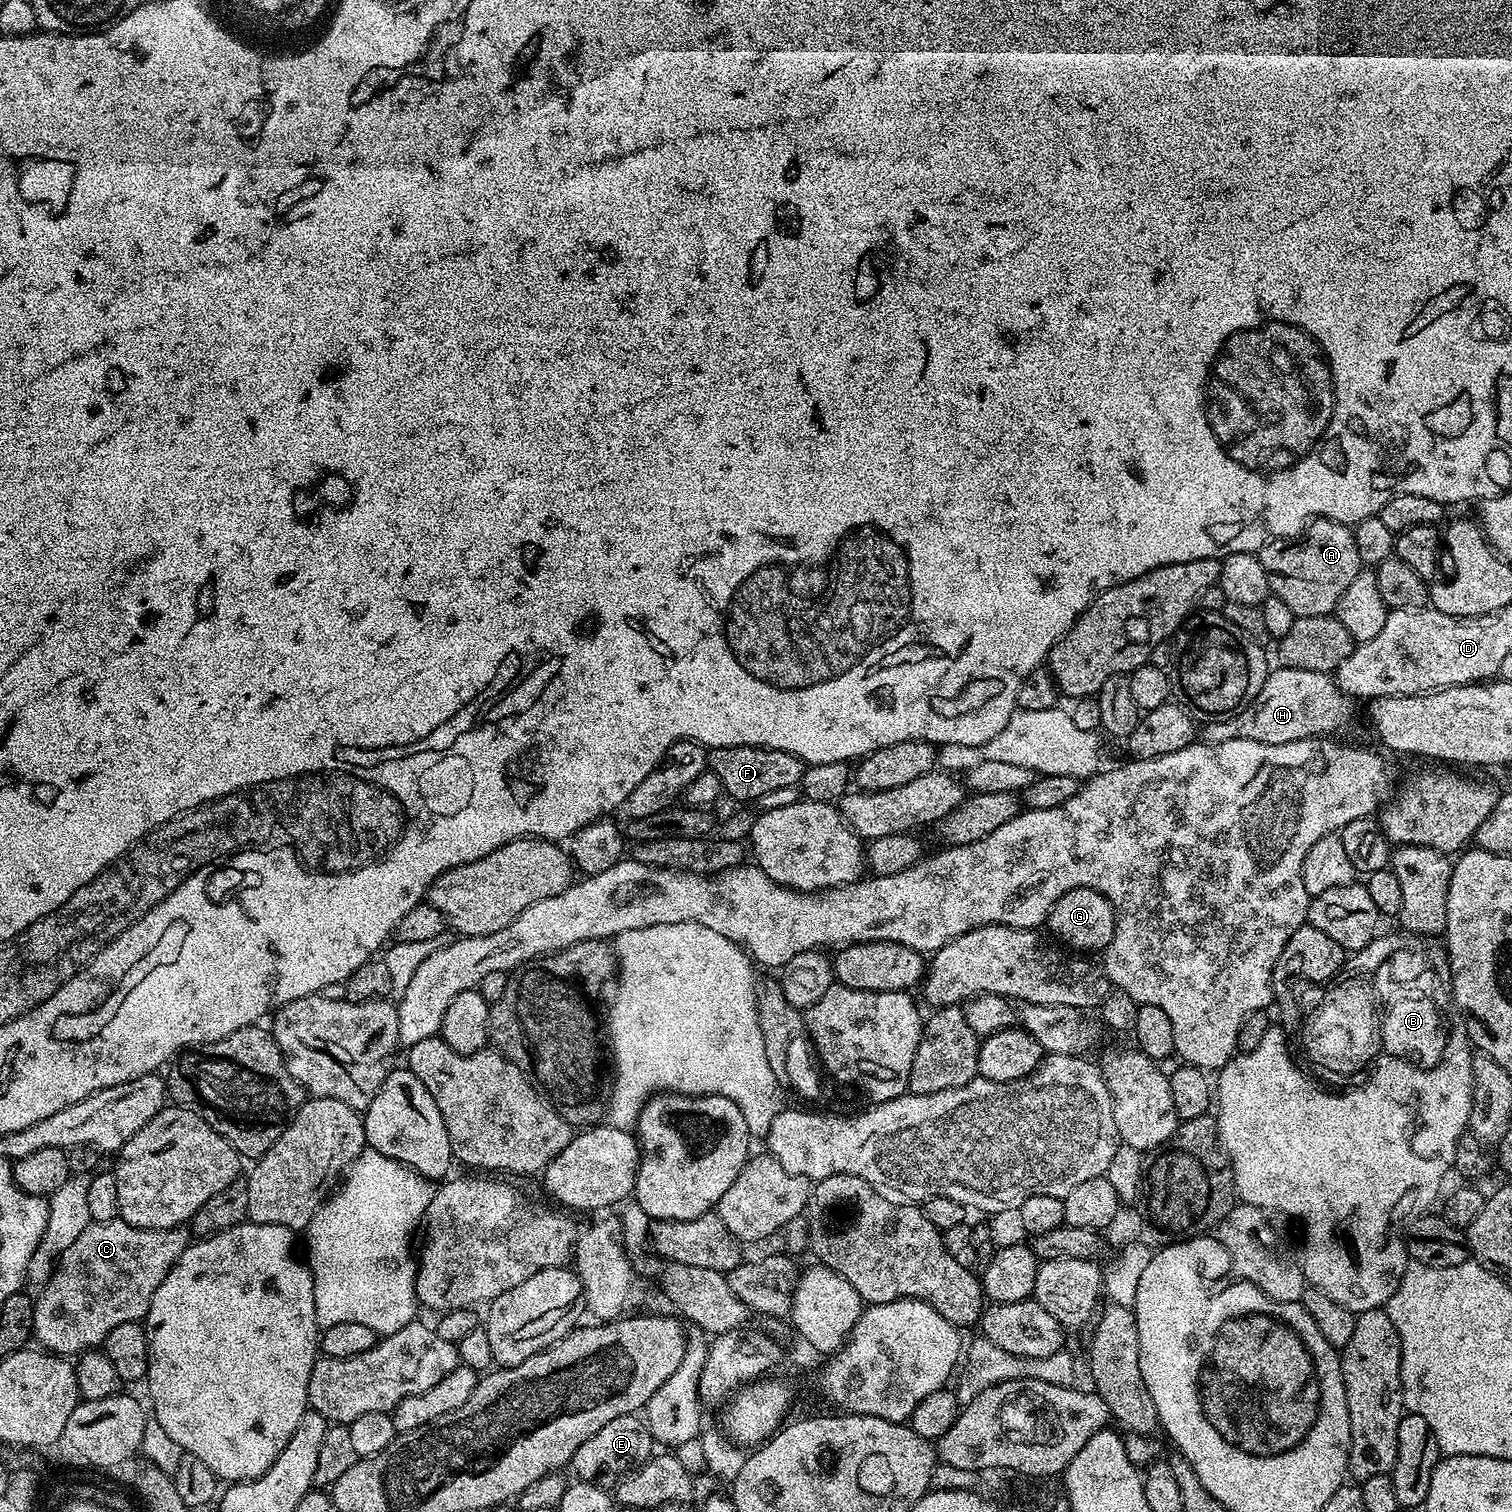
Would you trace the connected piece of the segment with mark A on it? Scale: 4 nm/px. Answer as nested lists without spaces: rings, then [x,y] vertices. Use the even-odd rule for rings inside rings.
[[[1317,518],[1299,538],[1269,540],[1258,555],[1268,575],[1269,593],[1282,598],[1296,617],[1333,615],[1346,586],[1362,571],[1352,528],[1336,520]]]

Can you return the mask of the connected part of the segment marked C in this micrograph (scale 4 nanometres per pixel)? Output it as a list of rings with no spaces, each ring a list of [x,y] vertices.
[[[116,1217],[110,1222],[98,1223],[93,1221],[88,1224],[86,1230],[82,1232],[75,1240],[73,1245],[68,1246],[58,1262],[57,1268],[53,1271],[49,1280],[45,1281],[45,1284],[41,1287],[42,1292],[35,1297],[35,1303],[33,1308],[33,1337],[35,1341],[38,1340],[39,1344],[45,1351],[52,1353],[53,1355],[63,1356],[76,1356],[86,1351],[95,1349],[100,1345],[103,1345],[105,1338],[110,1334],[111,1330],[118,1325],[122,1325],[124,1322],[140,1322],[144,1317],[148,1315],[150,1302],[153,1301],[154,1291],[158,1290],[158,1286],[165,1281],[166,1275],[176,1265],[178,1258],[181,1257],[185,1249],[190,1242],[189,1231],[185,1227],[178,1228],[144,1228],[130,1226],[125,1220],[121,1220],[120,1217]]]

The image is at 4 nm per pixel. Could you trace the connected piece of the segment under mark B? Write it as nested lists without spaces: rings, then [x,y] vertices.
[[[1395,951],[1373,973],[1372,984],[1383,1006],[1381,1049],[1393,1059],[1405,1060],[1420,1069],[1432,1069],[1440,1064],[1448,1046],[1448,1036],[1440,1028],[1440,1014],[1435,1002],[1426,993],[1408,986],[1415,981],[1410,972],[1414,968],[1416,958]]]

